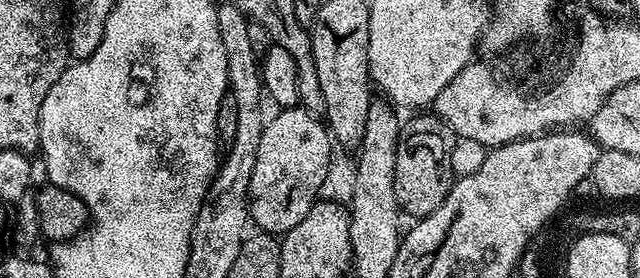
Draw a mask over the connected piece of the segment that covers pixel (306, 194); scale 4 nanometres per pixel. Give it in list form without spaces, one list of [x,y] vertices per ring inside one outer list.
[[[302,106],[284,108],[276,111],[276,116],[266,121],[261,134],[261,143],[257,146],[257,162],[253,162],[251,190],[249,193],[249,211],[256,229],[268,234],[282,234],[293,230],[305,214],[320,199],[319,191],[327,180],[327,171],[331,168],[331,148],[333,140],[329,129],[322,119],[305,111]]]

